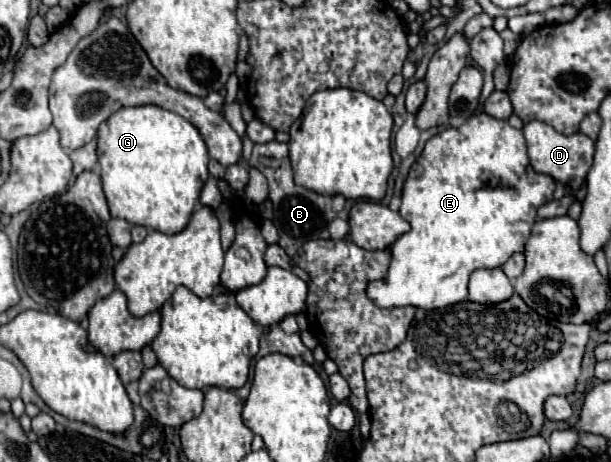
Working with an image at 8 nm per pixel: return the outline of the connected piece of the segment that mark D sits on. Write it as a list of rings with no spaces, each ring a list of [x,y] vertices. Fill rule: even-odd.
[[[541,121],[527,123],[523,127],[523,135],[527,139],[527,155],[529,155],[531,167],[537,173],[549,175],[555,181],[563,183],[569,193],[577,193],[583,187],[587,171],[593,161],[593,153],[595,153],[595,141],[591,137],[587,137],[583,133],[561,135],[553,127],[549,127],[547,123],[541,123]],[[581,157],[585,157],[585,159],[581,159]]]

